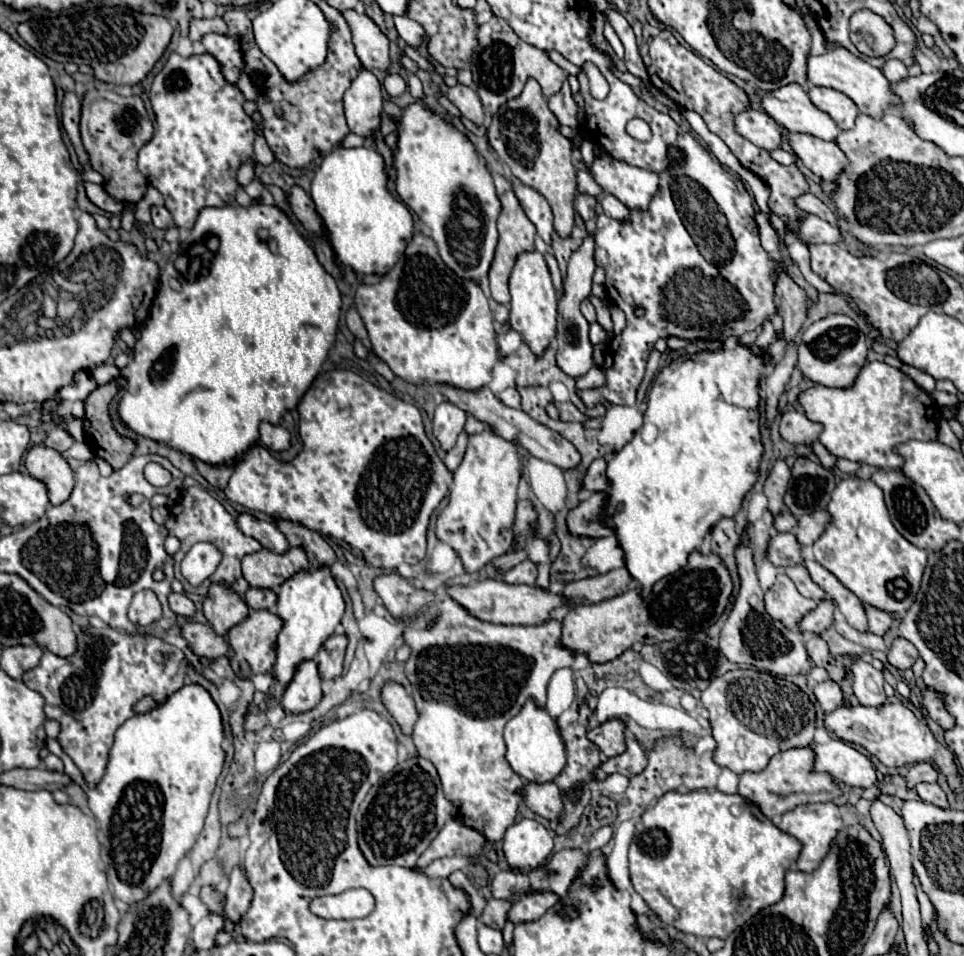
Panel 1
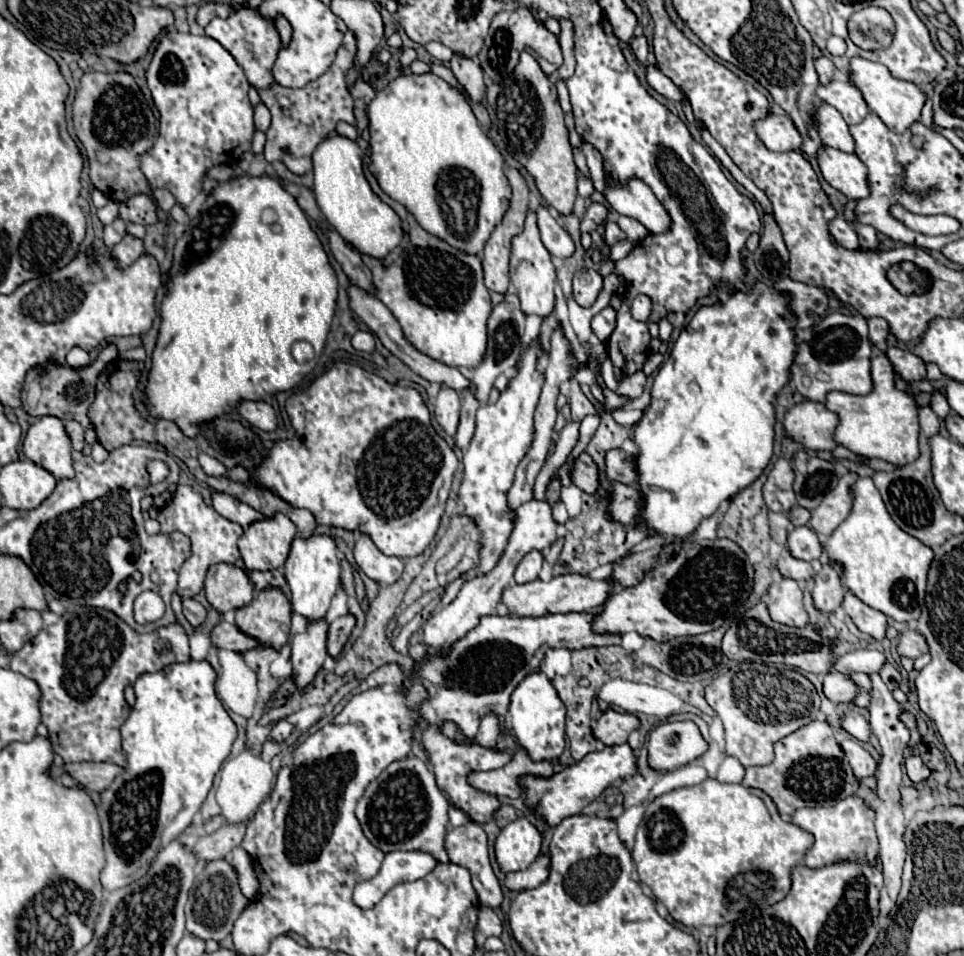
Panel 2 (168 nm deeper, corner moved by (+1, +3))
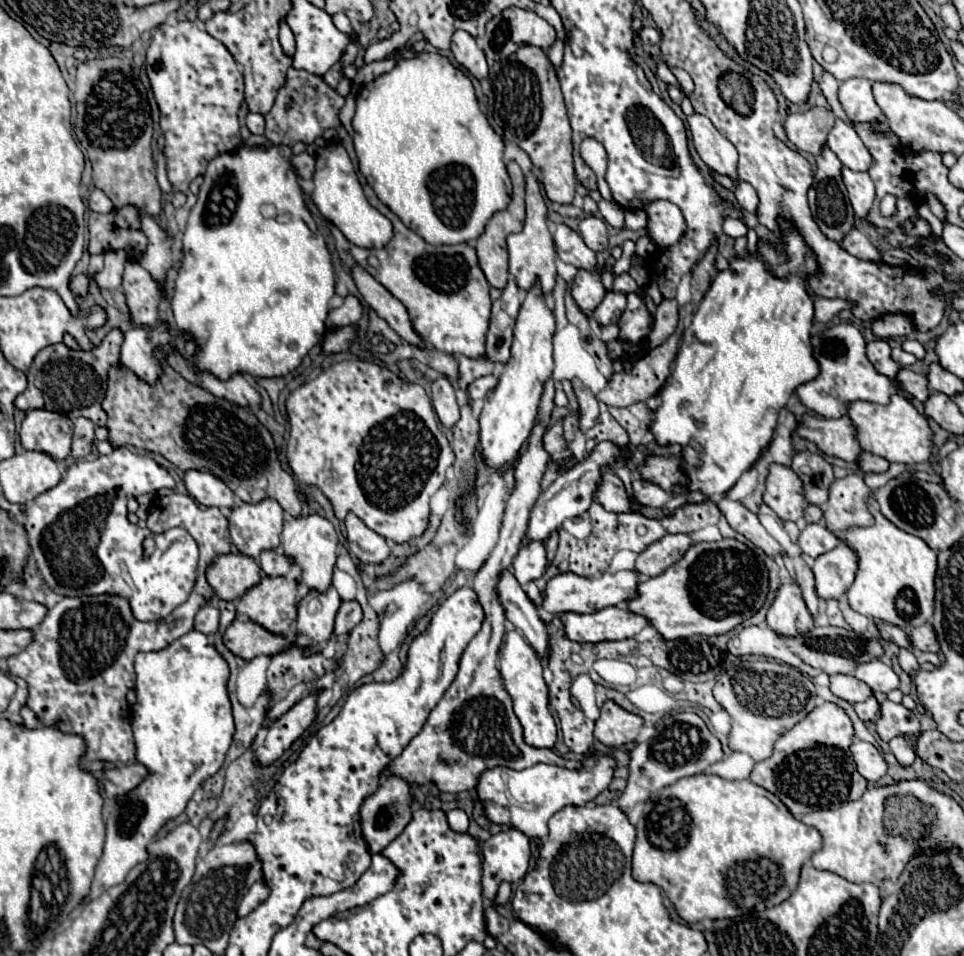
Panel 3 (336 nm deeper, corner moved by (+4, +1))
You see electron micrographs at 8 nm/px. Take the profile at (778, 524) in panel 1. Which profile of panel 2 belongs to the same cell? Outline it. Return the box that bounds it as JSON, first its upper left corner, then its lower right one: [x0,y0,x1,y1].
[790,505,810,525]

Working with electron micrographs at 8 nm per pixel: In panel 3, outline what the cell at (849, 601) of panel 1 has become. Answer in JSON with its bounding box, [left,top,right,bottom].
[877,621,913,651]

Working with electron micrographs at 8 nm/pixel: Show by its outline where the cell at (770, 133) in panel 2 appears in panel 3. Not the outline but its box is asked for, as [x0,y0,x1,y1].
[783,107,835,155]

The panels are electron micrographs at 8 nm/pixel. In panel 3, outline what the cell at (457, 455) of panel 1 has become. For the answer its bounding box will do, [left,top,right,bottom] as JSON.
[459,357,495,397]

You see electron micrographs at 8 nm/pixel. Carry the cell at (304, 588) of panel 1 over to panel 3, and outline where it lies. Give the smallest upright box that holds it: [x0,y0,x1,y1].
[281,515,337,593]

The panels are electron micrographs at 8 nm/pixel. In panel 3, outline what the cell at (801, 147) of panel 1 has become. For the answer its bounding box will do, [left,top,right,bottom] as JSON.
[841,167,875,217]

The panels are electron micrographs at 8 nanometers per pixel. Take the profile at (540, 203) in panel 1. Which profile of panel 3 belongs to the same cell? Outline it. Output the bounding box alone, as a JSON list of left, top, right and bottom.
[553,225,597,269]

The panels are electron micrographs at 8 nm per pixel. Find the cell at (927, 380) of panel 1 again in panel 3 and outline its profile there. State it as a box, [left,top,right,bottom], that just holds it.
[891,347,915,367]

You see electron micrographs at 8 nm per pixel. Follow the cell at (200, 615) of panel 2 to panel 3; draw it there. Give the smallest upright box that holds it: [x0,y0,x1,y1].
[195,605,219,635]

